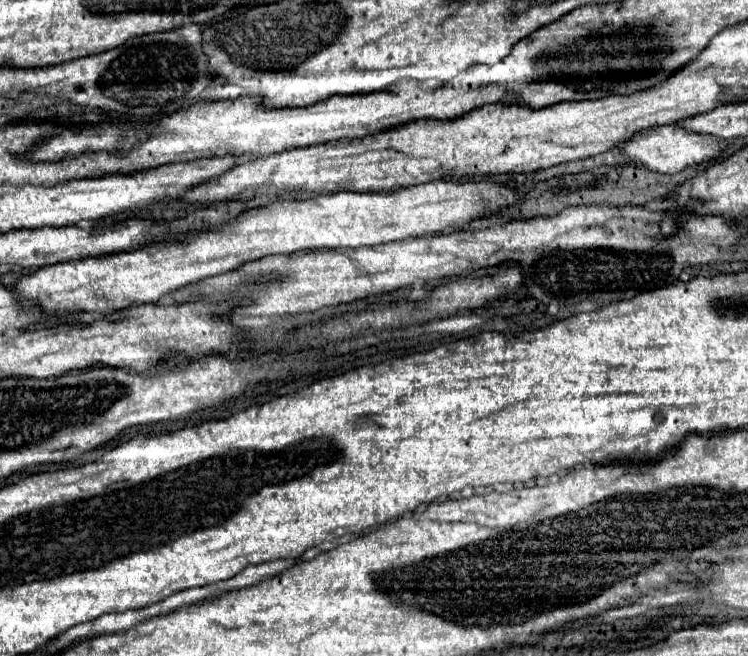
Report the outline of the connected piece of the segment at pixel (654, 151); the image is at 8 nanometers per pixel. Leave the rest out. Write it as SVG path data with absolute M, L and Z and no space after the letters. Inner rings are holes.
M665 125L665 127L653 127L649 131L643 131L641 135L635 135L633 139L629 139L627 143L623 143L619 147L631 161L635 163L643 163L647 169L651 171L659 171L659 173L679 173L685 167L691 165L701 165L705 161L717 159L723 151L723 147L719 145L717 137L711 135L701 135L701 133L693 133L693 131L685 131L681 125Z

